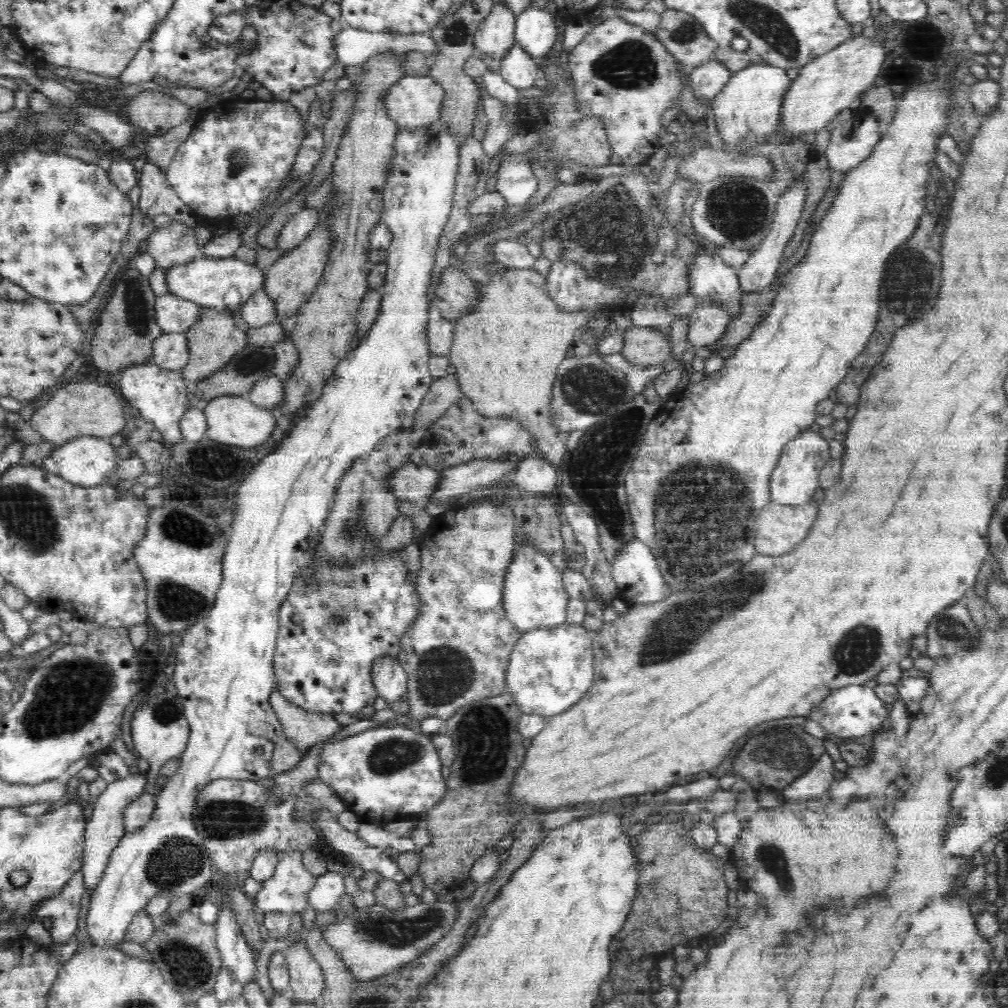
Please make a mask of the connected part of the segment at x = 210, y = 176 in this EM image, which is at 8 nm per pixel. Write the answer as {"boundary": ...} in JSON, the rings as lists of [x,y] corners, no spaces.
{"boundary":[[[253,96],[218,100],[194,121],[192,132],[177,148],[165,172],[176,195],[196,216],[224,222],[236,214],[250,214],[276,192],[289,176],[296,153],[307,130],[304,120],[290,101],[264,101]]]}

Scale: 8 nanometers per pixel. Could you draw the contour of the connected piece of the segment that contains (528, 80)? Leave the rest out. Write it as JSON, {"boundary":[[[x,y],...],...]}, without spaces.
{"boundary":[[[515,46],[500,62],[500,75],[504,81],[514,86],[519,92],[540,84],[538,81],[538,60],[532,59],[524,49]]]}

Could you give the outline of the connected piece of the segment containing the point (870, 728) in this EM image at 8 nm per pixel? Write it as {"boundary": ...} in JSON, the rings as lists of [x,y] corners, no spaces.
{"boundary":[[[850,685],[832,691],[808,717],[809,720],[821,724],[829,736],[836,734],[836,739],[840,740],[853,736],[866,736],[866,734],[874,735],[882,728],[882,724],[889,720],[886,704],[867,685]]]}

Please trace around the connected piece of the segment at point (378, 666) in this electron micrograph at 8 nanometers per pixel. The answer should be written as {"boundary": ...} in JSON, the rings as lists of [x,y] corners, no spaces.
{"boundary":[[[382,657],[373,663],[372,683],[387,703],[400,701],[400,696],[408,690],[408,674],[397,659]]]}

